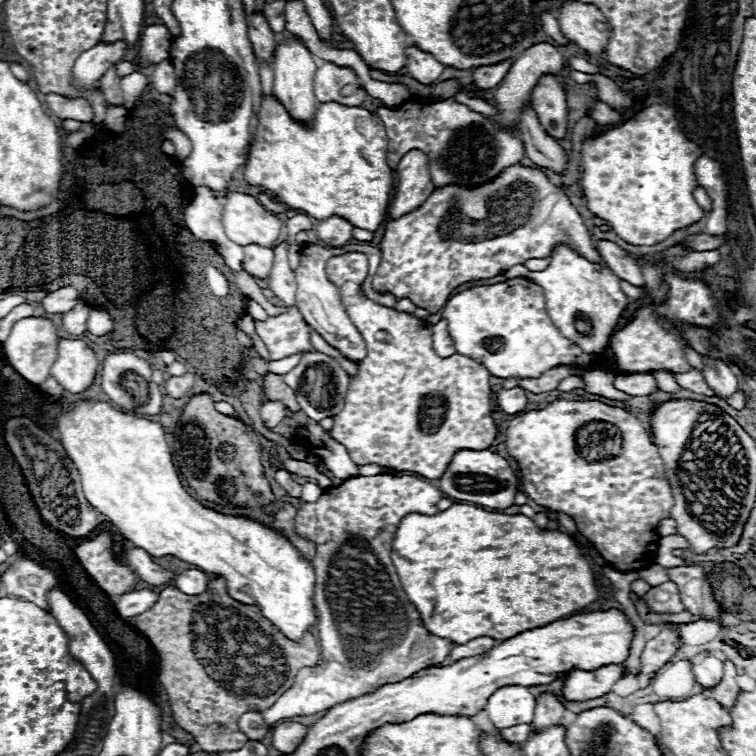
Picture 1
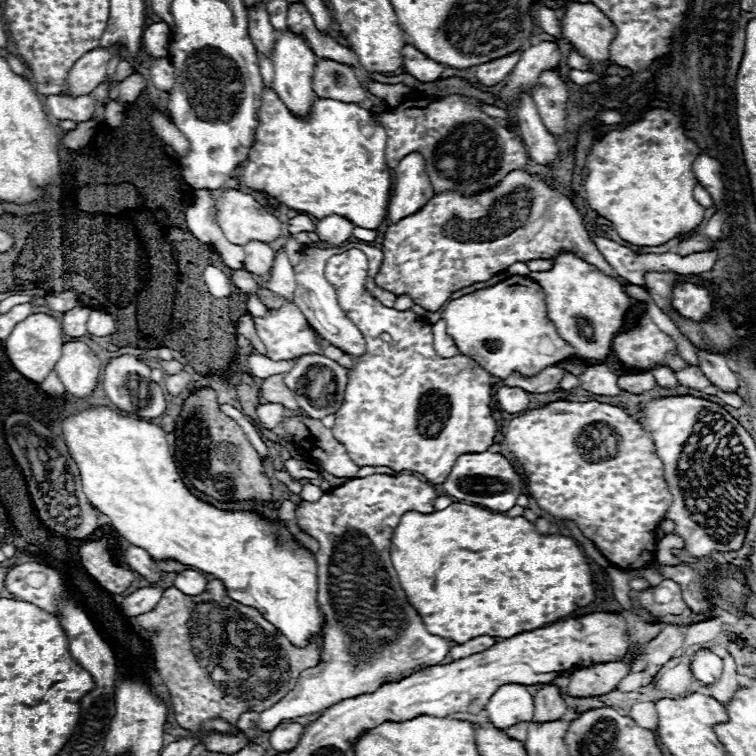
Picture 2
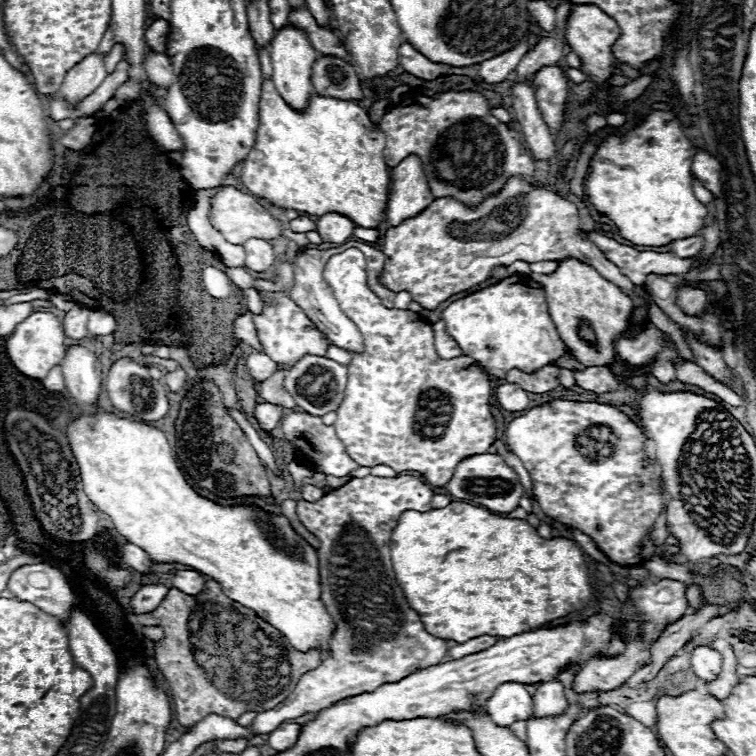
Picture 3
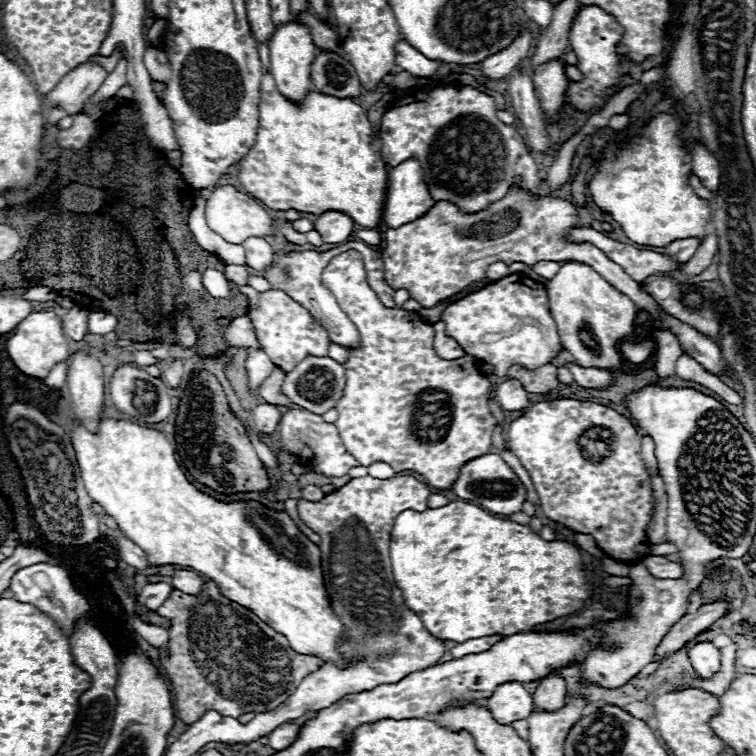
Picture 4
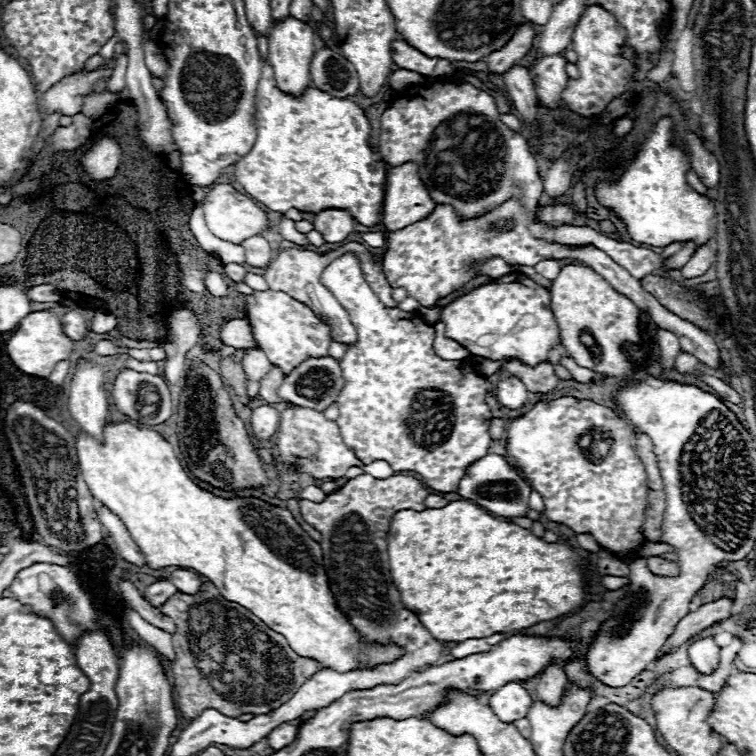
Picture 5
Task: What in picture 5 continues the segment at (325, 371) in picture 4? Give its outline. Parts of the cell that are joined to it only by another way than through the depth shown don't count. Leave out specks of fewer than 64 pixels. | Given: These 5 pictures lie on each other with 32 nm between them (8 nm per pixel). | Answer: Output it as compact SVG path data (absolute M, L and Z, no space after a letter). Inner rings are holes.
M330 356L308 358L284 378L278 388L278 396L290 404L326 410L336 402L342 386L344 380L338 360Z

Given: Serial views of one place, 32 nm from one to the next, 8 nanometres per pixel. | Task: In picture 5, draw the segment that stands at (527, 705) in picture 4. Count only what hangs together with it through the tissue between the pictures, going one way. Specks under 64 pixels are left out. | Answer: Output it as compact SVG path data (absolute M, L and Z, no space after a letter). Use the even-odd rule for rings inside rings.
M518 682L500 686L488 698L488 706L502 722L514 722L518 718L526 718L530 704L532 704L532 694Z

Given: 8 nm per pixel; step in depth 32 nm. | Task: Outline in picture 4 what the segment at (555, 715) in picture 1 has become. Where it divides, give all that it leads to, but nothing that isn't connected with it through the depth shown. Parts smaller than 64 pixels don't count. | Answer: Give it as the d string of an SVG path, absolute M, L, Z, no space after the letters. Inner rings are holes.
M560 670L548 674L540 680L534 692L534 704L546 710L560 710L566 698L566 680L560 676Z

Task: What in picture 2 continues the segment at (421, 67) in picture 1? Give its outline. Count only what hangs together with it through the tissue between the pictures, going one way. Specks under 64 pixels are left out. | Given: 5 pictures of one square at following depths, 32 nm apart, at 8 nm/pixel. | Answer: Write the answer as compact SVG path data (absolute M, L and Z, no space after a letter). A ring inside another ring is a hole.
M406 44L402 48L402 68L408 74L412 74L414 78L418 78L420 82L434 82L440 78L444 64L430 60L426 54L422 54L414 46Z

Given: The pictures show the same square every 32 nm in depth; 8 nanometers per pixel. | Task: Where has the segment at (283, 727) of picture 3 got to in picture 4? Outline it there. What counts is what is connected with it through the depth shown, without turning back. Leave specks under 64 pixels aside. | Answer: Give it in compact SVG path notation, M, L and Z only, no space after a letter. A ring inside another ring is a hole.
M280 724L276 730L272 730L270 734L268 734L268 744L274 748L274 750L284 750L284 748L288 748L294 740L296 740L296 736L298 736L298 732L300 732L300 726L296 726L296 724Z

